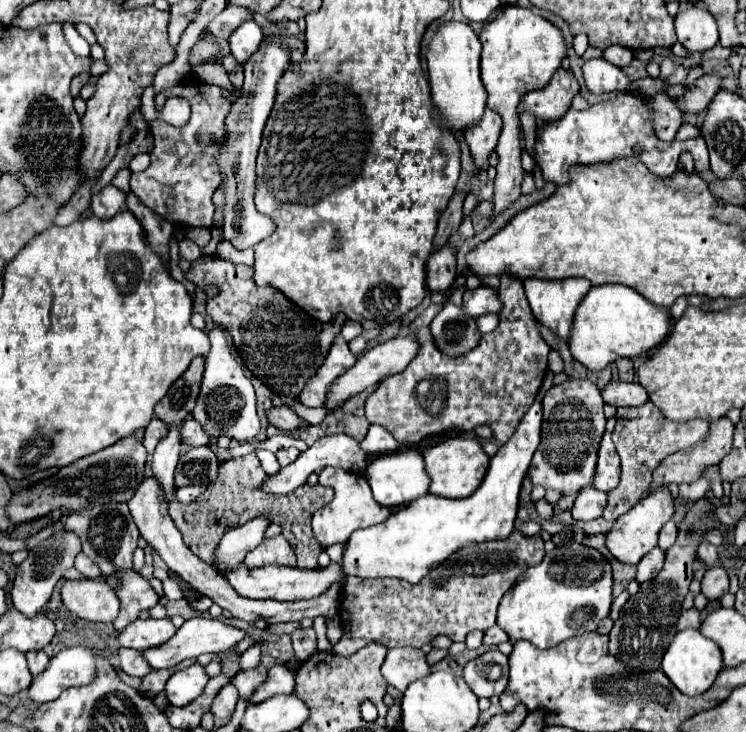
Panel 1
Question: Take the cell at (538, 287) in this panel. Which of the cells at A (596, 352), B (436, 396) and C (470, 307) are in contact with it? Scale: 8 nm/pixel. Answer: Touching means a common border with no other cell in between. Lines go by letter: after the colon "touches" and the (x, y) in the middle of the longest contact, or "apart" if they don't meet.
A: touches (575, 313)
B: touches (529, 304)
C: apart

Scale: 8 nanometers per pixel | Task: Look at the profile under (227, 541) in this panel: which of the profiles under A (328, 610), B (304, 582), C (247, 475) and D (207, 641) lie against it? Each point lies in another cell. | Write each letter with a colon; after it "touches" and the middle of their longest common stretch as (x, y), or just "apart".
A: touches (215, 568)
B: touches (231, 568)
C: touches (236, 526)
D: apart

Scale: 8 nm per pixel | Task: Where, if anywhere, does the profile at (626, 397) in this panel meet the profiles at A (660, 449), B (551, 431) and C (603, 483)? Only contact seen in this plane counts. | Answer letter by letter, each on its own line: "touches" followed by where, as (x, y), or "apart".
A: touches (633, 406)
B: touches (601, 397)
C: apart

